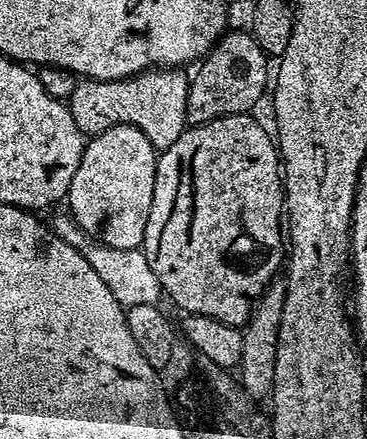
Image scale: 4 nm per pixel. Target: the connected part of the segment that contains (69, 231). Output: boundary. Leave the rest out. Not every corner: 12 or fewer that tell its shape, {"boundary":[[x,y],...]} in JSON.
{"boundary":[[66,212],[57,236],[101,275],[119,305],[160,304],[159,280],[142,248],[88,237]]}

